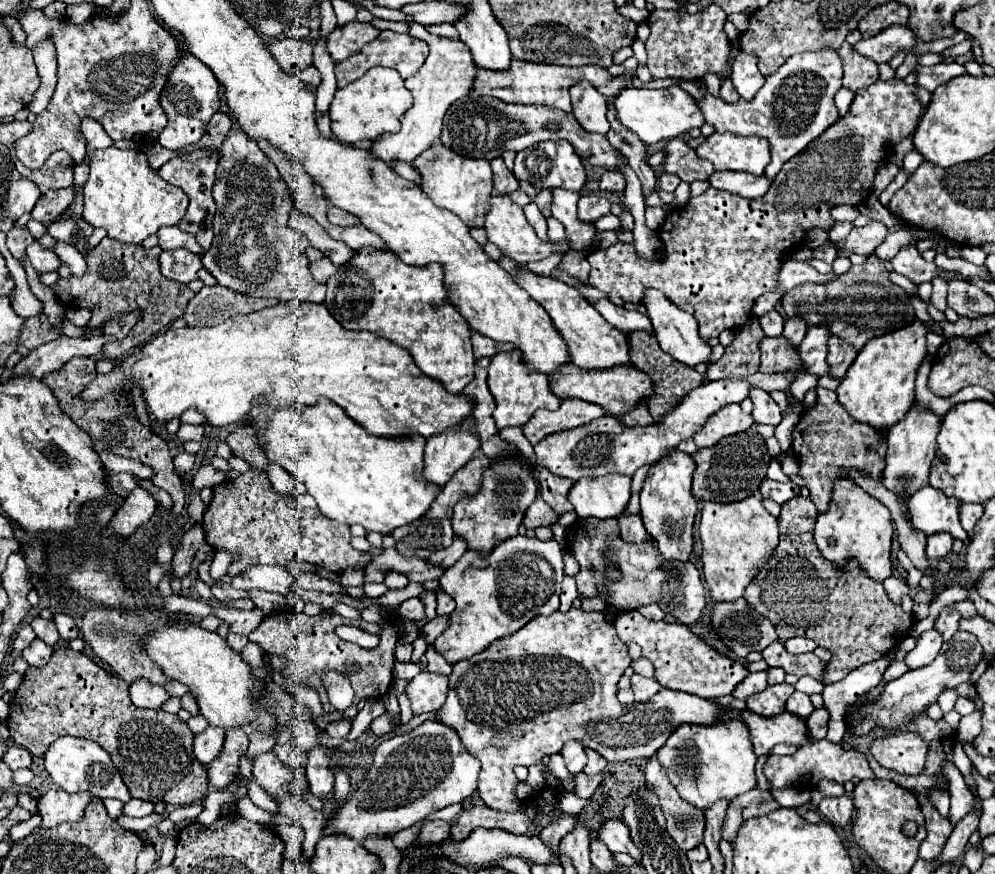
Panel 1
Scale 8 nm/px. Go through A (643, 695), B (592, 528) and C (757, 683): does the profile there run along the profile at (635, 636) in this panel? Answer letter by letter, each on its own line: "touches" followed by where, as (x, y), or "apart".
A: touches (657, 682)
B: touches (628, 611)
C: touches (738, 682)

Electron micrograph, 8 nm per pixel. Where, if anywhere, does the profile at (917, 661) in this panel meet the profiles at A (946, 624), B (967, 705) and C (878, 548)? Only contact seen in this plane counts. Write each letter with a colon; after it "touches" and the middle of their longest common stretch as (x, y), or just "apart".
A: touches (939, 634)
B: apart
C: apart

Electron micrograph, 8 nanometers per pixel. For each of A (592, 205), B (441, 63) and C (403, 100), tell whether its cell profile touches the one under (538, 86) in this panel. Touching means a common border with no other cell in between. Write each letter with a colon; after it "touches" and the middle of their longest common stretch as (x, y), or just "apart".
A: apart
B: touches (473, 79)
C: apart

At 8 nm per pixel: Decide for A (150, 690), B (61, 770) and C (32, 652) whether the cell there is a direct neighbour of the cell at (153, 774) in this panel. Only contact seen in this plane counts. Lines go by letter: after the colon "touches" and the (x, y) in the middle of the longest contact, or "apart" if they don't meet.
A: touches (138, 706)
B: touches (103, 748)
C: touches (45, 663)

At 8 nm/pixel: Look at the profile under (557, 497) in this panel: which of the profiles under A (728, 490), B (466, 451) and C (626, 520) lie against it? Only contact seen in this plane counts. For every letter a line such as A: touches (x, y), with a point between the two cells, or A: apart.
A: apart
B: apart
C: apart

